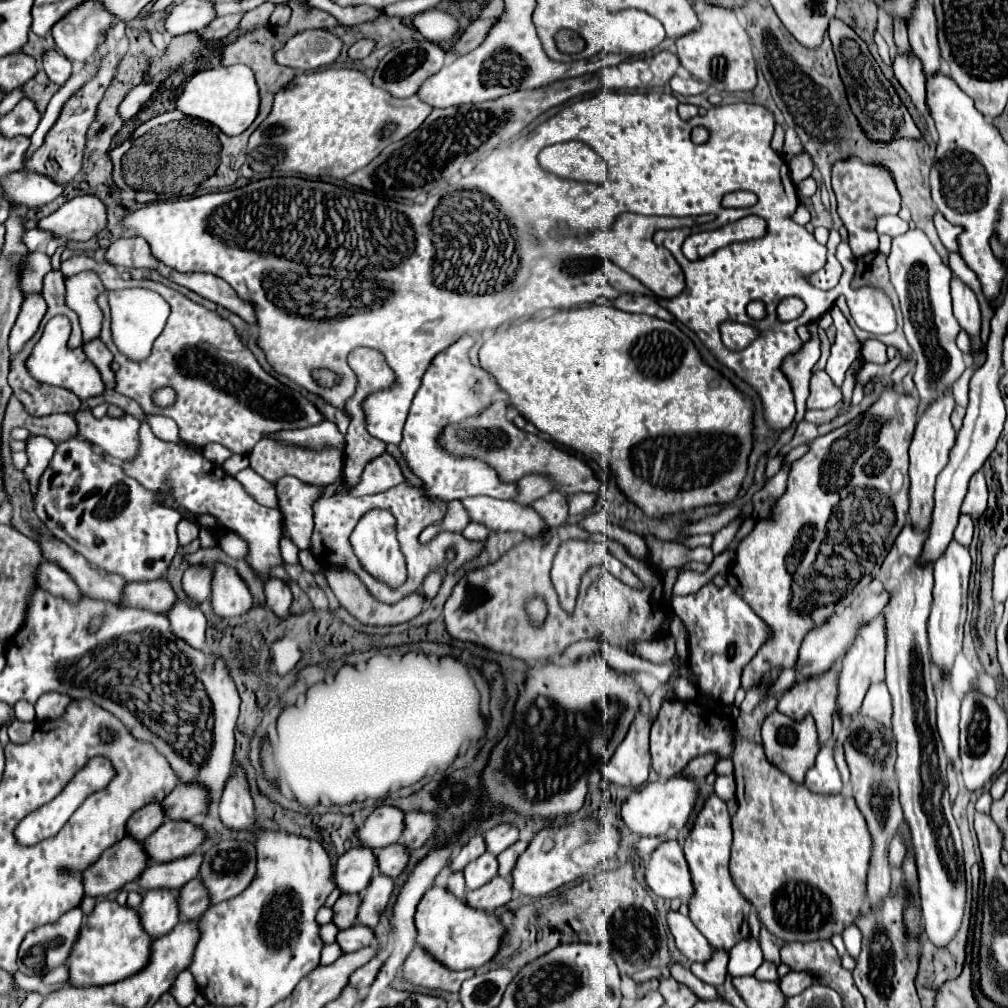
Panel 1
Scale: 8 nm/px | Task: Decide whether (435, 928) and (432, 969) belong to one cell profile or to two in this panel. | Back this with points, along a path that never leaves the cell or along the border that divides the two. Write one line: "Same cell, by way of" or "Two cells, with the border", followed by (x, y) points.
Two cells, with the border (418, 945), (425, 948), (429, 954), (433, 955), (433, 958), (440, 960), (451, 970), (475, 969)

